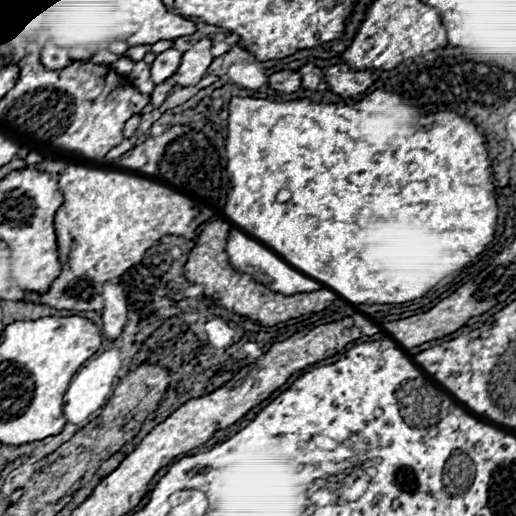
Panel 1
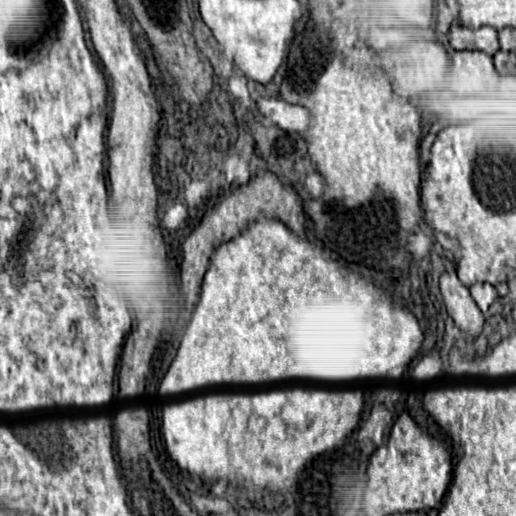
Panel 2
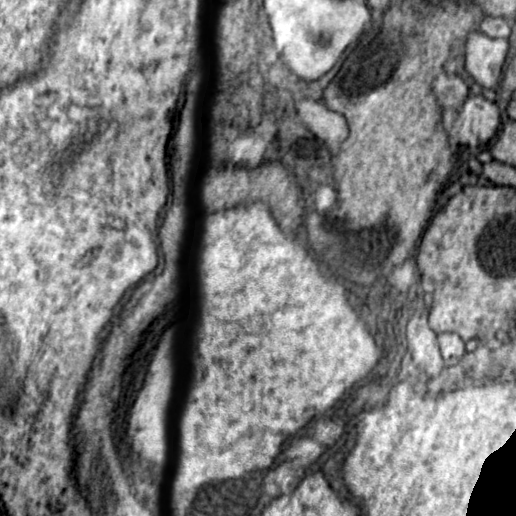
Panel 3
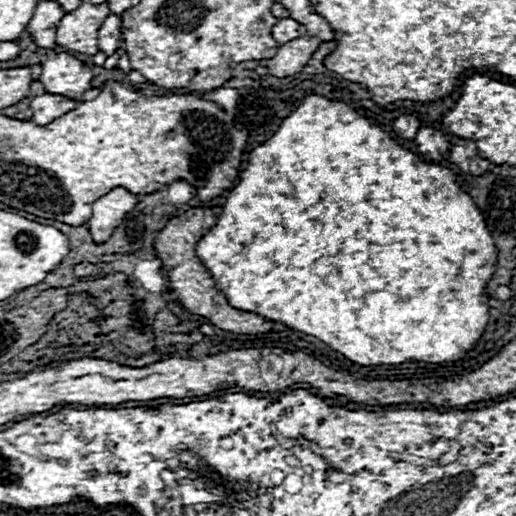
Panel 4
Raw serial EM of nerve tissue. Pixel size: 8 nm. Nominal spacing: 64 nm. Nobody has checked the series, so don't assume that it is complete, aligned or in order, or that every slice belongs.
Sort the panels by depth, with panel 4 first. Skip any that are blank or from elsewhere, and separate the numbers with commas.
4, 3, 2, 1

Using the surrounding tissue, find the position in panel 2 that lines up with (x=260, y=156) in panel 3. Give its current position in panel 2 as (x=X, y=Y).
(x=248, y=168)

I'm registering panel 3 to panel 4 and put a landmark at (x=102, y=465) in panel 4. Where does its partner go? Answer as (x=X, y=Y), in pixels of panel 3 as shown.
(x=121, y=53)

